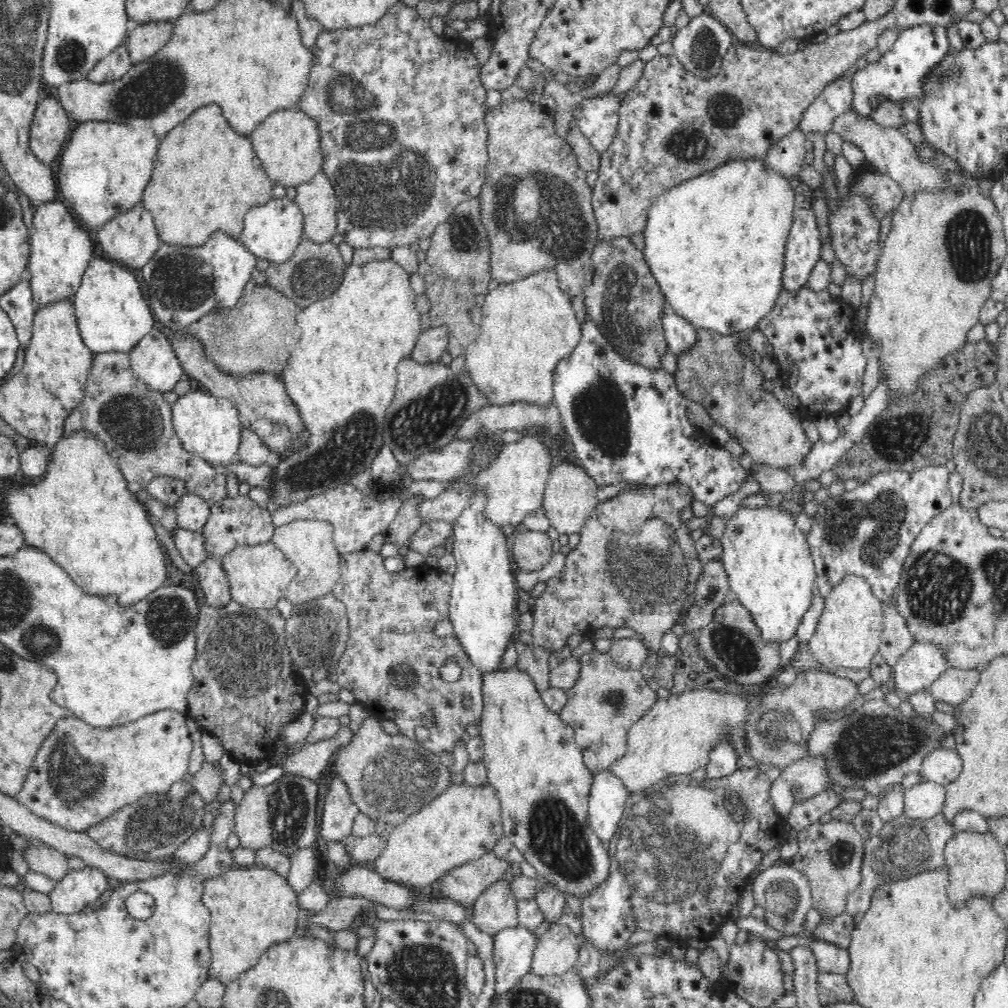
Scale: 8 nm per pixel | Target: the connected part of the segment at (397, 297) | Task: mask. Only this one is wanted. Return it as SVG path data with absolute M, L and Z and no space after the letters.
M391 257L344 264L342 276L335 287L308 306L300 308L298 326L302 329L302 338L299 338L298 346L294 347L282 379L313 437L306 452L285 461L277 461L277 492L272 498L276 503L282 505L300 501L344 483L350 476L370 467L377 456L383 445L385 414L395 392L397 362L410 356L422 332L420 313L414 306L417 295L410 286L410 276Z

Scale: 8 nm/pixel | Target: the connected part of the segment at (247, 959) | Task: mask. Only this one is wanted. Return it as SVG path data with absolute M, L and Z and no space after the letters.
M253 862L247 867L235 865L225 874L214 877L206 882L203 902L211 913L211 922L209 924L210 945L212 950L212 960L209 970L209 976L212 979L219 980L227 985L239 974L248 970L258 962L258 958L267 949L270 949L277 943L290 941L300 935L298 929L298 896L288 883L284 876L274 871L273 867L264 866L261 863Z

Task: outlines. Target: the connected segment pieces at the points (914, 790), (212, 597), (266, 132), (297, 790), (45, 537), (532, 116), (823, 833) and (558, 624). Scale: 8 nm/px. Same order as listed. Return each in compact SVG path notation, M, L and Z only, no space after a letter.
M924 779L905 788L905 814L917 818L930 818L942 814L947 788L945 785Z
M207 553L202 558L202 562L198 562L198 566L195 566L194 569L198 574L206 603L222 605L230 600L229 576L224 570L223 562L220 558Z
M298 106L275 110L254 128L250 137L269 177L273 182L281 182L286 188L308 182L314 174L322 170L323 152L319 124Z
M284 771L280 778L265 787L252 786L243 794L235 812L234 831L241 840L241 845L252 850L270 847L290 858L297 850L309 847L316 840L318 832L318 783L314 779L295 772Z
M86 428L66 432L53 443L47 470L38 482L12 484L4 494L10 524L19 531L24 545L40 549L54 559L88 594L114 593L122 598L122 604L136 602L152 592L166 579L166 556L154 524L139 494L129 489L118 462L106 448L106 443Z
M528 98L522 100L500 101L496 107L490 108L488 105L482 110L482 124L486 129L486 164L483 175L483 186L477 196L478 212L480 220L486 229L487 244L490 245L491 258L489 260L489 272L492 279L500 283L516 282L518 279L526 278L531 274L536 274L540 269L555 267L561 286L569 291L573 296L582 292L583 284L592 269L591 252L594 245L600 239L596 230L593 208L591 203L590 184L585 181L585 170L578 164L573 152L568 147L565 139L556 133L556 118L542 111L542 107Z
M833 817L828 822L816 820L797 831L798 850L788 864L807 879L811 909L820 914L822 921L846 913L849 893L855 892L861 882L862 844L863 837L852 822L840 825Z
M672 481L628 488L604 502L598 502L579 531L580 542L565 556L562 570L548 578L546 588L535 599L531 608L533 641L557 650L566 646L566 640L572 634L578 634L582 644L590 644L590 648L586 648L588 653L610 654L616 640L636 640L637 631L644 636L643 644L648 650L660 654L662 634L684 619L684 613L694 602L695 584L702 572L694 531L680 517L682 510L691 506L694 499L691 486Z

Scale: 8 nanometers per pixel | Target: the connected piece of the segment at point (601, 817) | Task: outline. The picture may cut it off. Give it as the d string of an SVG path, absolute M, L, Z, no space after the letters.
M609 768L592 773L587 813L591 827L604 843L617 833L629 793L623 780Z

